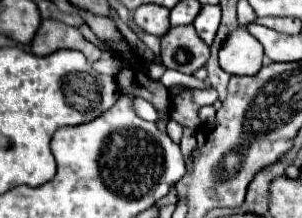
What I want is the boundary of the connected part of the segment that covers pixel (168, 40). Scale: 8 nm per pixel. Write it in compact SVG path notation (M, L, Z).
M174 26L162 36L162 52L160 52L164 66L194 74L198 68L206 64L210 58L208 44L196 34L194 26Z

